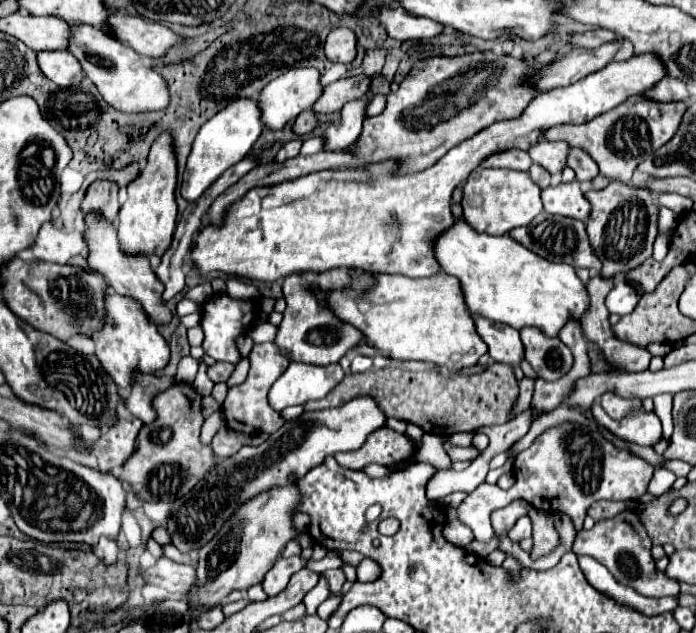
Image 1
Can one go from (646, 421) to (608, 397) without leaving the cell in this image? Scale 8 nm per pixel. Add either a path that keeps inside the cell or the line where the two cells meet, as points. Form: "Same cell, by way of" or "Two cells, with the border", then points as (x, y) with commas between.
Two cells, with the border (599, 400), (602, 411), (605, 411), (613, 420), (620, 420), (627, 414), (632, 413), (632, 411), (642, 409)

